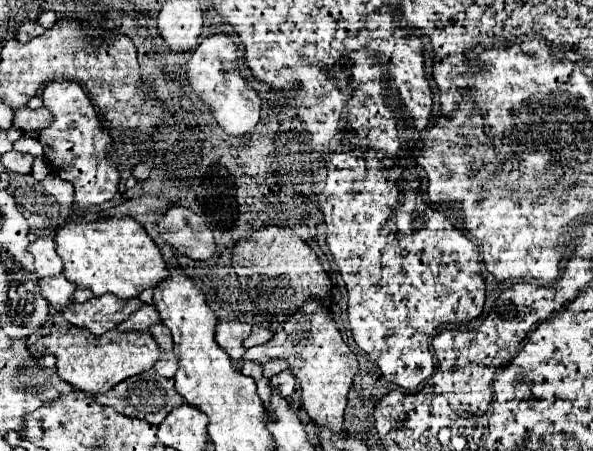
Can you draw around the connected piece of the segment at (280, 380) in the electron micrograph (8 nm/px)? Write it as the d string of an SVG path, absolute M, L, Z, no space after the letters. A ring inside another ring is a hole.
M286 369L282 372L282 374L278 374L278 376L274 376L274 378L272 378L272 386L280 388L280 392L282 392L284 396L294 393L295 383L296 378L290 369Z

